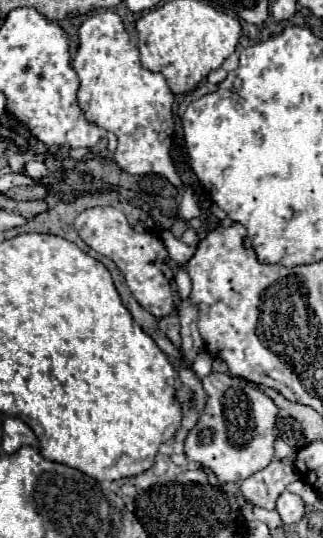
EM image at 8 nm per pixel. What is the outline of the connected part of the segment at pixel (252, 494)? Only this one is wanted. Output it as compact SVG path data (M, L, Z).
M274 459L268 467L254 473L252 477L244 479L242 495L246 501L254 503L256 507L274 511L278 495L286 489L288 483L298 479L298 469L294 465L286 465Z

